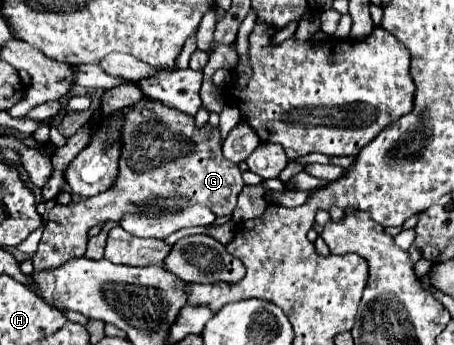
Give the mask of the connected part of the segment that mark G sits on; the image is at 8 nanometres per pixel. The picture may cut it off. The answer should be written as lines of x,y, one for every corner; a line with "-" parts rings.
141,98
137,104
133,104
133,110
129,110
129,118
125,118
125,126
121,126
121,162
119,162
119,174
117,182
113,186
93,198
81,198
79,202
73,202
69,206
55,204
45,222
43,238
39,242
39,250
31,256
33,272
41,270
53,270
57,266
63,266
71,258
79,258
85,254
85,246
89,240
89,228
99,222
119,222
125,212
131,214
145,214
145,216
157,216
165,210
179,210
181,206
189,204
203,204
213,210
217,216
227,216
233,212
237,204
237,196
243,190
243,178
241,170
235,162
229,162
221,154
219,144
219,130
209,130
207,126
197,130
195,120
187,114
181,114
179,110
165,108
155,102
147,102

